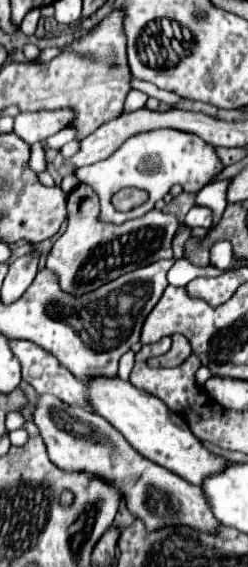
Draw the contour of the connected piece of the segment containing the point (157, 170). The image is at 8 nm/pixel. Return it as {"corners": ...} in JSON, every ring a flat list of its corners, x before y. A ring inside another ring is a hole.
{"corners":[[161,128,161,130,151,130,151,132,141,132,141,134,131,136,127,142,123,142,123,146,111,158,91,164,91,166,83,166,75,170,75,174,81,182,87,182,99,194,101,218,105,222,121,224,125,220,139,218,145,212,149,212,155,206,155,202,161,200,169,192,173,184,181,184,185,192,197,194,197,190,201,190,207,182,211,182,223,168,225,166,219,160,215,148,207,144,205,140,201,140,197,134],[121,188,147,190,149,198,143,206,137,206,129,212,119,212,111,204,111,196,119,192]]}

